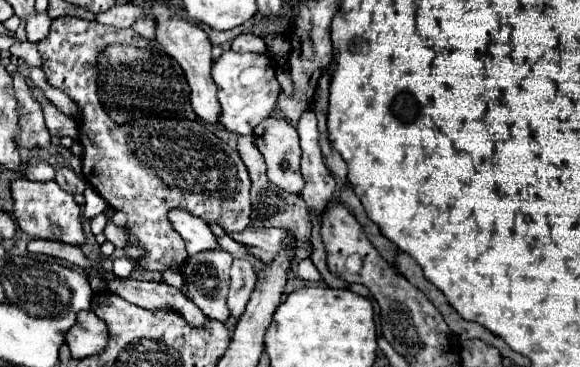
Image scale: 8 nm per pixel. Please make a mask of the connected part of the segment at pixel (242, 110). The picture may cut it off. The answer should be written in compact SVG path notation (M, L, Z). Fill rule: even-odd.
M226 50L218 60L214 60L212 78L218 86L218 104L220 104L218 120L228 132L252 136L254 126L260 124L264 118L268 118L270 112L276 108L280 84L266 54L252 54L252 52L238 54Z

